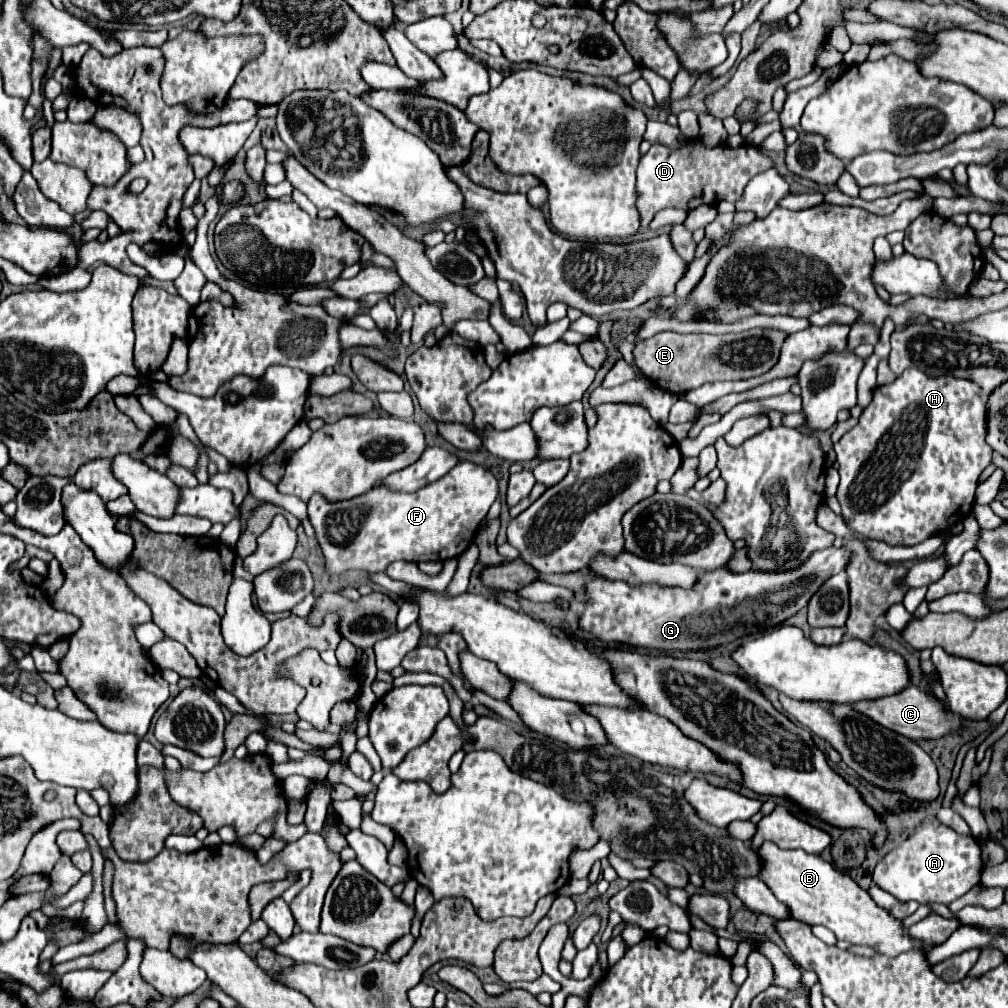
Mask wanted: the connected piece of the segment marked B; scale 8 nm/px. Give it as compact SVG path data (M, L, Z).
M763 843L759 849L759 857L765 863L763 875L759 879L773 891L773 895L789 905L791 917L803 921L807 925L825 925L835 933L839 941L847 941L851 945L867 945L873 947L879 955L895 957L897 953L919 949L931 951L933 945L921 939L909 937L909 929L901 919L895 919L887 909L879 907L865 889L861 889L847 873L839 871L835 865L823 861L819 855L803 853L801 849L783 851L775 843Z

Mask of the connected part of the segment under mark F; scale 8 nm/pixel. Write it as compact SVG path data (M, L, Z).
M459 463L441 479L417 489L415 493L391 493L383 487L373 487L371 491L353 497L349 501L329 503L315 495L307 509L311 525L317 525L317 541L325 555L325 573L339 575L351 569L365 569L369 573L385 571L389 563L397 559L421 563L421 561L447 561L459 557L467 545L473 541L481 519L487 515L489 507L497 499L497 479L485 467L473 463Z

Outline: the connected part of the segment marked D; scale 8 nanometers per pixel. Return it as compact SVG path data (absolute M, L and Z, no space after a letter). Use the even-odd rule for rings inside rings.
M697 137L681 147L655 143L641 157L637 167L637 189L641 193L637 209L641 213L641 229L647 229L651 219L663 209L683 209L689 213L699 205L717 205L719 201L735 203L741 199L747 181L755 173L771 167L773 159L753 145L707 147Z

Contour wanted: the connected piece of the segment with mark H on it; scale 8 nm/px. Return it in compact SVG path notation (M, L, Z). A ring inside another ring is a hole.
M907 369L891 385L877 387L871 403L863 409L859 423L851 431L847 431L833 445L833 449L837 455L839 475L841 475L841 483L837 489L837 501L841 505L843 521L847 523L849 529L853 529L865 537L885 541L887 545L917 545L917 543L925 541L927 537L933 537L935 533L941 533L941 531L949 531L953 525L961 523L971 513L971 507L975 503L975 489L977 489L979 475L991 463L991 455L993 455L991 447L985 443L985 405L979 395L979 387L967 379L957 379L957 377L929 377L929 375L921 373L919 369Z

